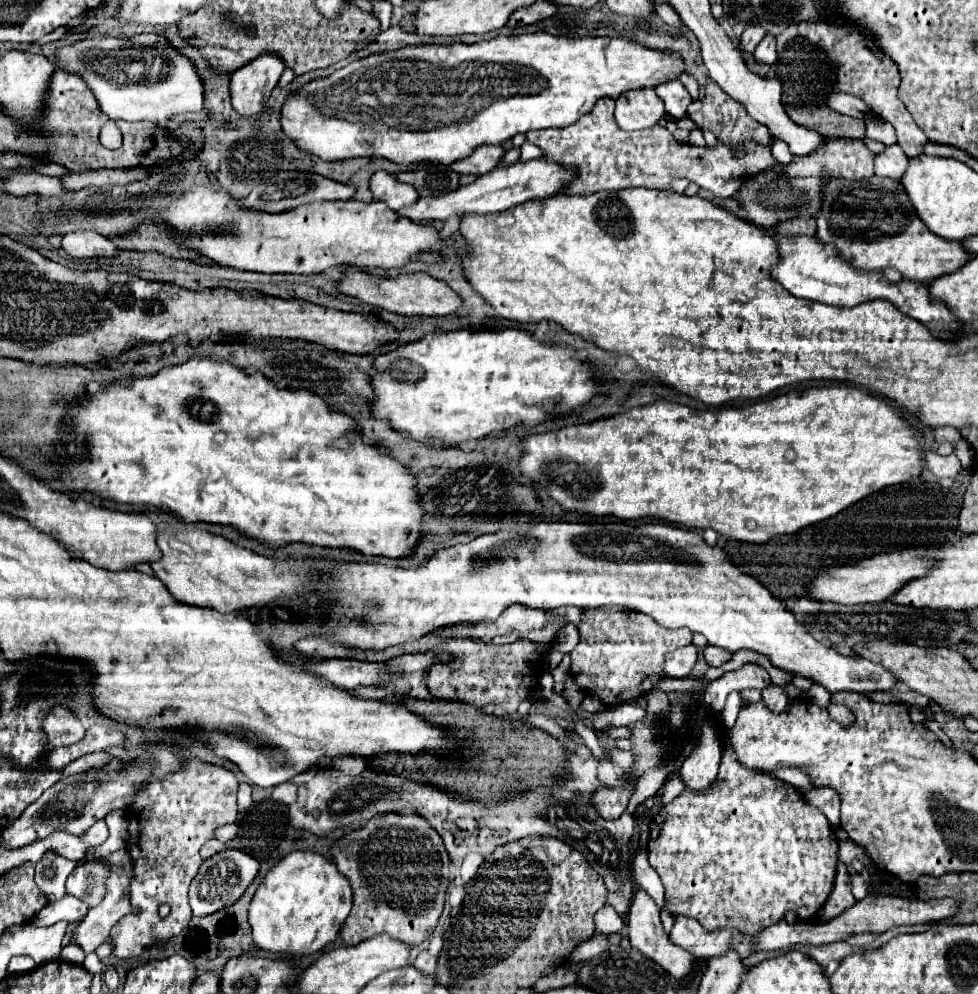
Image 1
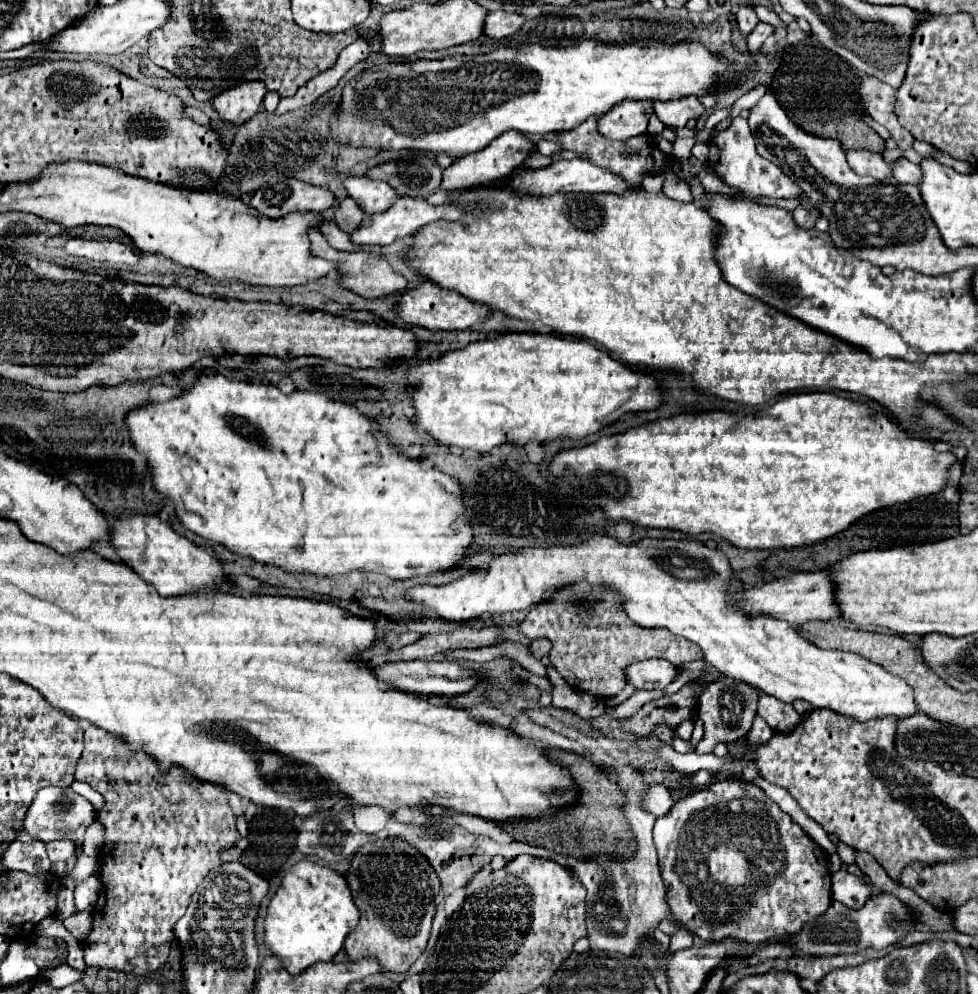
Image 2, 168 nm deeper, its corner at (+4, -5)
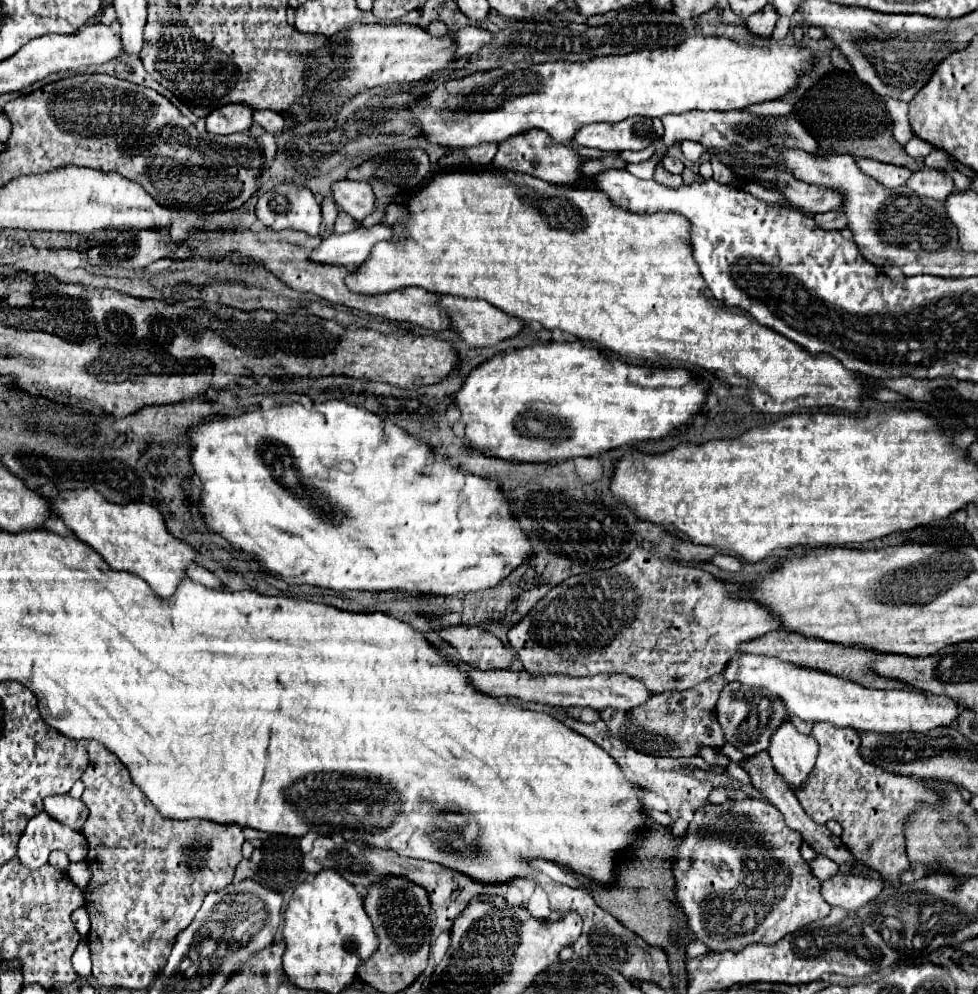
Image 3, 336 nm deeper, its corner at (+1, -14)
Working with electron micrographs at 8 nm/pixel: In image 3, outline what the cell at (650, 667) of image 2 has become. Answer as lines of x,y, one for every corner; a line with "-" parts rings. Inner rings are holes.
469,669
467,671
469,683
497,699
499,703
509,703
511,699
519,701
535,701
535,703
547,703
547,705
557,705
557,707
591,707
591,709
605,709
613,707
619,711
629,711
639,705
643,705
649,697
651,691
645,687
643,681
627,675
627,673
599,673
593,677
565,677
565,675
533,675
529,671
515,671
515,669

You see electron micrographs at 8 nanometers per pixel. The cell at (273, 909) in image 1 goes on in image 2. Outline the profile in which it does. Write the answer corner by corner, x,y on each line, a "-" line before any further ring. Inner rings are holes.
308,860
298,862
282,880
266,916
266,944
290,974
302,974
316,962
332,962
342,950
350,930
358,926
360,912
352,900
346,878
328,866

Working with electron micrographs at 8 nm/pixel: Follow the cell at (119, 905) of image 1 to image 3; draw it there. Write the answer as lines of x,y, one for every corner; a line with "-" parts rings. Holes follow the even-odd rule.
53,795
45,797
45,811
57,819
59,823
73,827
73,829
83,829
89,811
83,801
73,799
71,795

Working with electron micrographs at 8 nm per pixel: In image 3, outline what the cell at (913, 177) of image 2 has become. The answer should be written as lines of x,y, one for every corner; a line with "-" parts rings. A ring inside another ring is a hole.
935,169
915,171
915,173
909,177
907,187
909,187
915,195
931,197
931,199
937,199
937,201
943,201
945,195
949,195
949,193
955,191
953,179
951,179
949,175
937,173

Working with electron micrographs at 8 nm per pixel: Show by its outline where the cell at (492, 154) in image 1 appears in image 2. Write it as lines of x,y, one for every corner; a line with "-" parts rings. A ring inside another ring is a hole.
514,130
510,134
502,134
502,138
496,138
494,142
490,142
490,146
478,150
478,154
466,154
466,158
458,158
450,168
444,170
442,176
442,190
468,190
468,188
476,188
476,186
488,186
494,184
498,180
508,178
516,168
524,166
526,158
530,158
530,154
536,152
536,142
528,140
522,134
514,134

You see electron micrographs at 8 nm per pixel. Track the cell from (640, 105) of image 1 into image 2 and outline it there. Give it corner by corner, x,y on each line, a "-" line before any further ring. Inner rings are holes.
620,102
598,120
598,132
610,140
628,140
632,136
640,136
646,132
650,114
650,102

